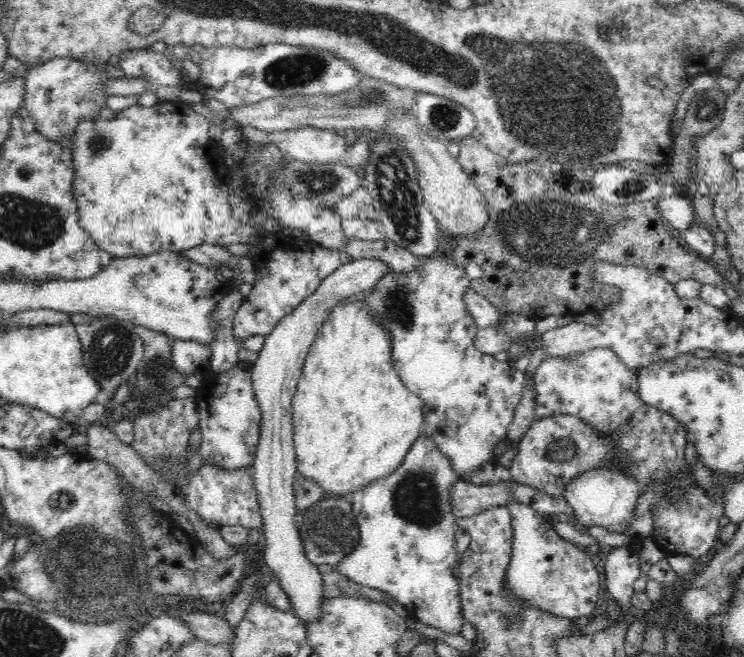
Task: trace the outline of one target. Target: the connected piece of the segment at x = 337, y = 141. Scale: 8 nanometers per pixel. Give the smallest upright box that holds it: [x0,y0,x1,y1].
[270,126,347,164]

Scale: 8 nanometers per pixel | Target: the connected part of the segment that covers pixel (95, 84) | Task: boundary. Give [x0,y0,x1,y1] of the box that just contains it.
[23,58,112,140]

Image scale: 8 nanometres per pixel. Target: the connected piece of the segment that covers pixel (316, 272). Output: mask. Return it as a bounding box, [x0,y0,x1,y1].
[233,230,353,342]

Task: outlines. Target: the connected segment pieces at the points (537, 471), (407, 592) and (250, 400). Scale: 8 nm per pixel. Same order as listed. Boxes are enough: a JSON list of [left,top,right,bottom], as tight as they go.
[[510,405,725,558],[334,428,465,635],[195,360,262,470]]

